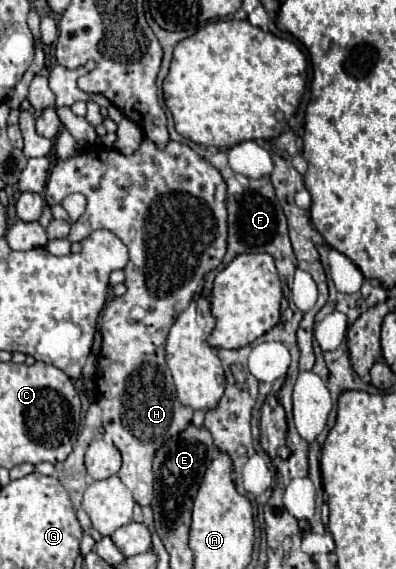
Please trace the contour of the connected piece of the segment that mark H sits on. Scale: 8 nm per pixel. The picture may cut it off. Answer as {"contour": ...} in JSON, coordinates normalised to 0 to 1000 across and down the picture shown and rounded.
{"contour":[[[364,243],[354,260],[333,274],[308,274],[288,260],[237,257],[227,264],[197,267],[167,285],[141,285],[121,323],[116,355],[124,362],[152,359],[179,341],[202,337],[217,344],[217,373],[177,397],[172,422],[202,425],[247,401],[293,411],[328,443],[318,478],[318,517],[288,524],[258,555],[258,633],[247,633],[247,650],[237,657],[242,671],[242,710],[258,717],[258,749],[268,763],[283,766],[288,784],[308,798],[308,822],[298,830],[303,844],[333,861],[354,889],[384,879],[384,805],[404,780],[465,756],[485,724],[480,714],[460,714],[439,692],[439,671],[414,633],[414,601],[429,573],[449,552],[480,534],[480,527],[510,510],[515,485],[551,471],[571,446],[571,323],[545,295],[535,295],[515,278],[505,278],[485,260],[460,250],[429,246],[414,260],[389,257],[379,243]]]}

